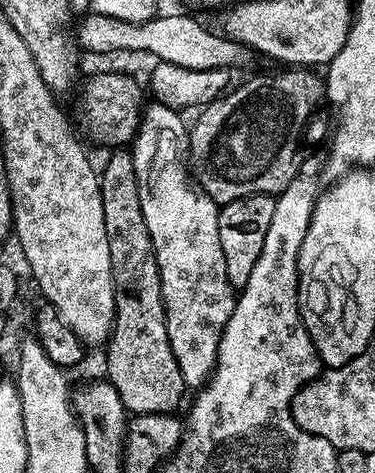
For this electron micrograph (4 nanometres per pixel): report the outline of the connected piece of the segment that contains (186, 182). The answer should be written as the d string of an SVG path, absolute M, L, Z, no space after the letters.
M158 100L152 103L152 106L150 103L144 109L139 131L135 133L135 140L130 143L129 149L141 196L141 216L145 216L145 228L149 228L159 269L169 344L173 348L177 368L181 368L184 387L202 388L215 371L217 348L221 344L225 324L229 324L229 316L233 316L237 290L229 284L229 276L225 276L225 252L221 252L219 239L220 207L193 185L193 174L188 162L191 148L188 123L183 123L184 115L180 111L173 110Z

